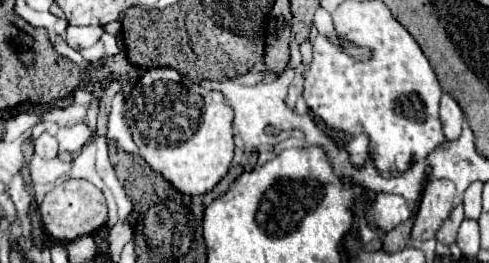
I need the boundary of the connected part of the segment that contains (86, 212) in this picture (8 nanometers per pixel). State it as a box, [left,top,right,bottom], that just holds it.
[39,179,107,243]

